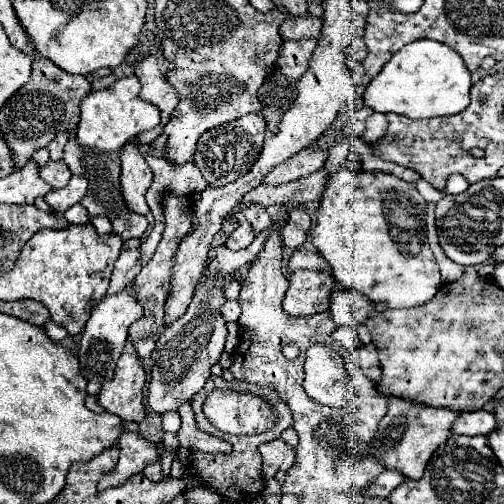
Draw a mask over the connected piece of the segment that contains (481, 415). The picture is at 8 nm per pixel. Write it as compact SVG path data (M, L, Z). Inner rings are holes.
M488 410L464 412L464 414L454 422L452 432L454 432L454 434L464 434L464 436L476 436L476 434L488 436L494 426L496 426L496 416L494 416L494 412L488 412Z

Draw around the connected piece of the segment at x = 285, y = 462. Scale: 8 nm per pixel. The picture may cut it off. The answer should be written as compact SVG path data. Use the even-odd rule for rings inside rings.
M276 438L272 442L260 444L258 446L260 454L262 454L262 474L264 480L270 480L276 476L276 472L288 472L288 468L292 468L294 464L294 448L288 446L282 438Z

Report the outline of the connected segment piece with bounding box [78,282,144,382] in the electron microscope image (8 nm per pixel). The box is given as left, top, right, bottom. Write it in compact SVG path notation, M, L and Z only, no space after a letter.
M134 282L126 284L124 290L112 294L112 296L104 294L104 298L98 300L96 306L92 306L90 318L88 318L86 328L82 332L82 338L80 338L80 352L78 352L82 376L86 380L106 382L106 380L114 378L116 362L118 362L118 358L120 358L120 354L124 350L124 342L128 338L128 328L130 328L132 322L140 320L142 314L144 314L144 308L136 300L136 286L134 286Z

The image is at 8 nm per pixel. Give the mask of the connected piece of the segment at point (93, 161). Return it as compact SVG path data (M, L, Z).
M70 134L70 140L64 150L64 162L72 170L72 174L82 174L88 178L90 188L86 196L82 198L82 206L88 210L90 216L106 216L110 220L118 218L120 214L130 214L130 208L124 202L122 196L122 184L120 184L120 160L116 152L100 152L96 148L88 148L76 144L74 134Z

